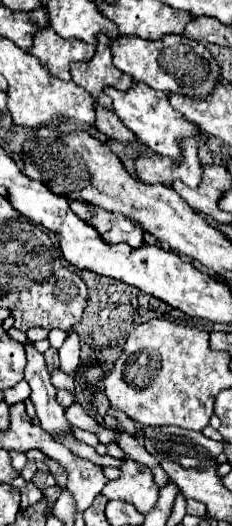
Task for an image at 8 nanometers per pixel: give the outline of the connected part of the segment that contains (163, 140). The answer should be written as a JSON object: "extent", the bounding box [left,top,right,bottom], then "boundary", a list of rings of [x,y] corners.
{"extent":[105,82,199,158],"boundary":[[[135,82],[133,88],[121,92],[117,88],[105,88],[105,94],[113,100],[113,112],[123,120],[123,124],[135,134],[135,138],[153,150],[159,156],[181,158],[181,148],[177,146],[177,138],[195,138],[199,136],[199,128],[189,124],[173,106],[169,104],[169,96],[165,92],[157,92],[147,84]]]}

